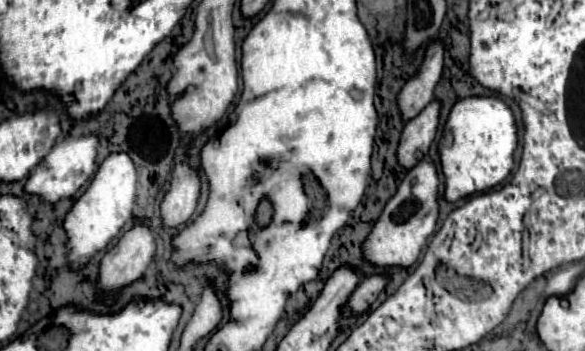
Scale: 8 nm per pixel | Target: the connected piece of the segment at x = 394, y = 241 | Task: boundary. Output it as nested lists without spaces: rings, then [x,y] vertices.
[[[421,161],[417,167],[413,167],[401,185],[397,187],[397,193],[387,201],[383,207],[379,219],[375,221],[373,229],[365,237],[361,245],[363,259],[375,267],[411,267],[417,263],[421,249],[427,243],[427,237],[433,235],[435,223],[437,223],[437,205],[439,197],[439,179],[433,163]]]

